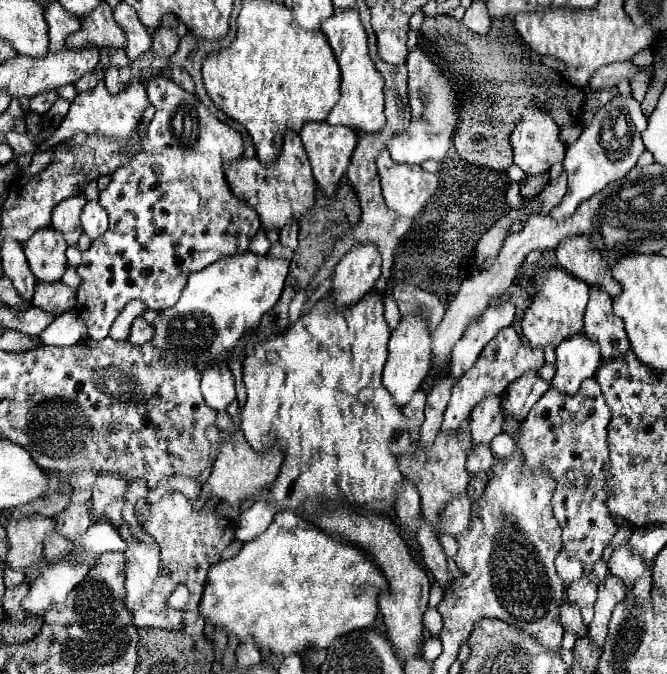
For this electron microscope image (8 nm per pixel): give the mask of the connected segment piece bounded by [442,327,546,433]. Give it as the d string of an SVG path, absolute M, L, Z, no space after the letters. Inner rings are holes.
M506 327L504 331L498 331L496 337L488 343L488 347L484 347L484 351L480 353L480 359L474 363L472 369L468 369L468 373L456 383L456 387L452 389L452 399L444 411L444 423L442 423L442 431L450 433L456 431L460 427L460 423L464 419L470 417L470 411L488 395L502 395L504 389L516 381L520 375L528 373L528 371L538 371L544 365L544 351L540 347L530 347L524 345L520 335L514 331L514 327Z

